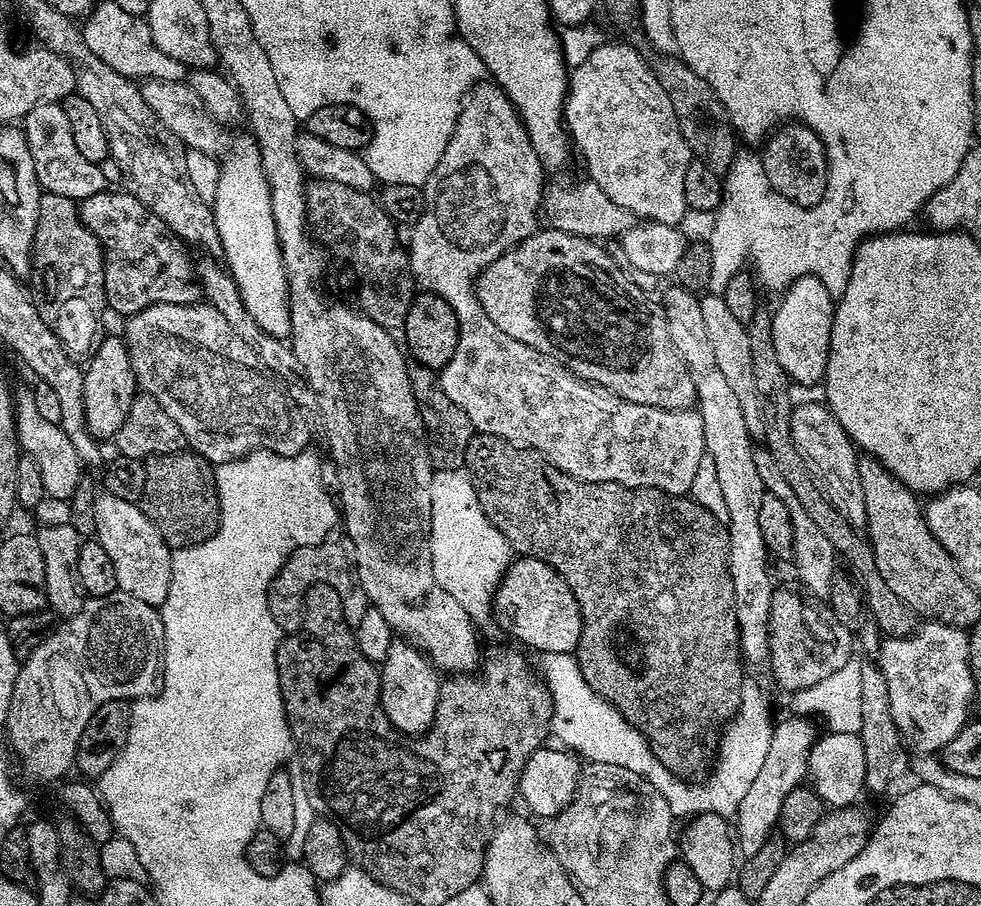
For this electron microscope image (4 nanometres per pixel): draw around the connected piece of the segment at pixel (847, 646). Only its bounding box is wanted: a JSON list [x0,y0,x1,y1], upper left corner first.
[767,587,854,692]

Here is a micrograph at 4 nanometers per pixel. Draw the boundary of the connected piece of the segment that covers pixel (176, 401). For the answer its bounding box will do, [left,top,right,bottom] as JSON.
[122,302,312,466]

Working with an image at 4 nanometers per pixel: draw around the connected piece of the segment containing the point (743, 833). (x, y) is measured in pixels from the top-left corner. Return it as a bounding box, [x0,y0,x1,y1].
[734,716,818,859]

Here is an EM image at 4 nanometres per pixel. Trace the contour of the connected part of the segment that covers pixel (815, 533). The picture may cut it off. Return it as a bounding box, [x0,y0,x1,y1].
[754,446,838,598]

